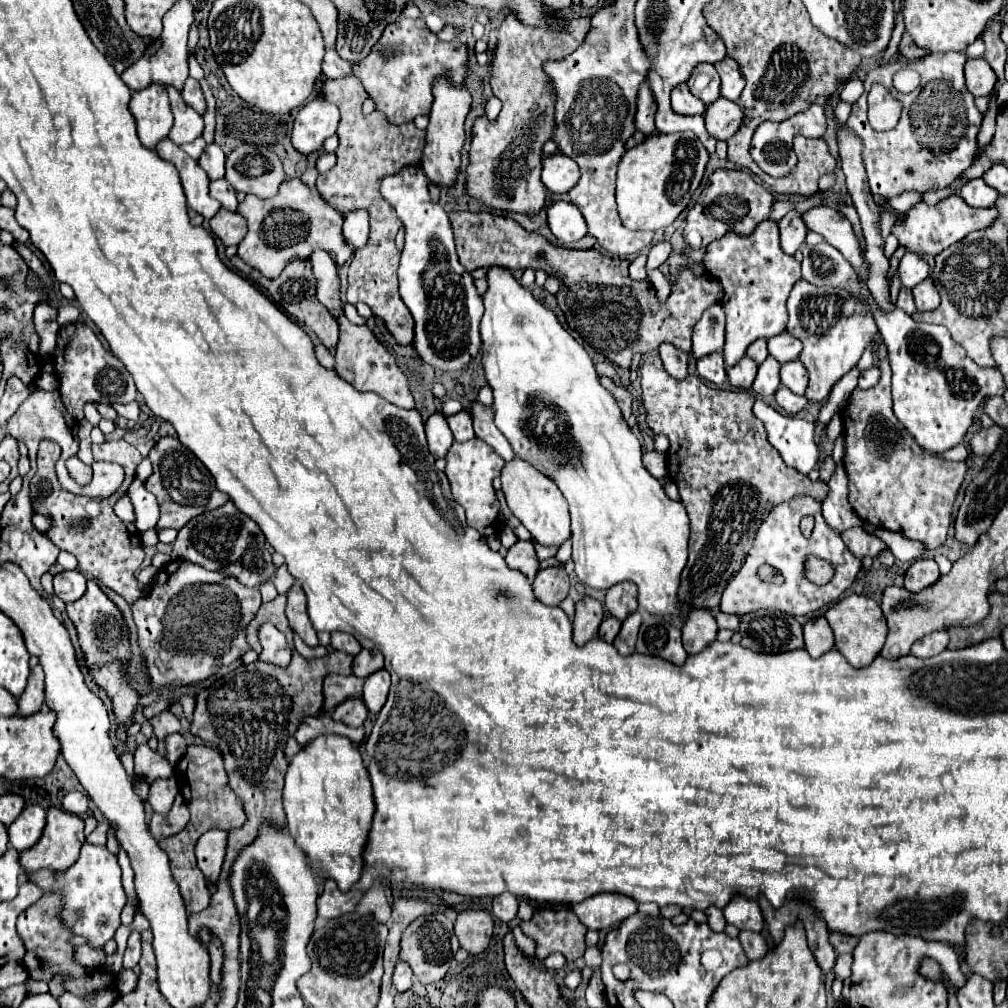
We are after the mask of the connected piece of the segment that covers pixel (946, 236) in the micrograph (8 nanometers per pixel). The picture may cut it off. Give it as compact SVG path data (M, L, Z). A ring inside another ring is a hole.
M951 195L951 197L939 201L933 207L929 207L925 203L919 203L913 209L909 209L907 221L903 225L895 225L893 227L893 235L897 235L899 243L905 245L913 253L937 255L943 249L947 249L949 245L953 245L955 241L961 241L963 237L967 237L967 233L973 233L973 231L979 231L979 229L987 229L987 225L995 223L995 217L999 217L999 211L995 207L977 209L977 207L967 205L963 201L963 197Z

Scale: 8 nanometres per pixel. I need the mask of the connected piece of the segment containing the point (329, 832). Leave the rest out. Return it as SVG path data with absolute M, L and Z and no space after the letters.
M329 735L329 737L315 737L315 741L309 741L299 753L295 753L293 759L289 761L289 769L285 775L283 807L287 815L287 829L295 837L295 843L307 853L313 869L323 877L335 879L341 891L349 891L359 881L363 869L361 853L375 811L369 773L355 745L351 745L347 737Z

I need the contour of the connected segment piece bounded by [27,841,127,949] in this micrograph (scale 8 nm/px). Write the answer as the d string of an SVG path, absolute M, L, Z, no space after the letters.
M83 843L81 855L67 871L51 871L39 869L35 873L27 873L27 881L39 885L49 895L59 895L63 905L59 909L61 923L73 933L87 939L87 945L93 949L101 949L121 925L119 915L127 903L123 885L121 885L121 867L117 857L107 851L107 847Z

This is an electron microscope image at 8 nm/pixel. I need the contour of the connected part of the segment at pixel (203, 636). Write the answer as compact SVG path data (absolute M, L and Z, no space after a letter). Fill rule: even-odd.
M173 561L159 569L151 593L131 605L133 619L139 627L139 647L149 667L151 687L175 689L181 685L197 685L223 665L237 661L249 645L245 641L245 627L259 611L263 599L259 589L251 589L237 581L237 577L223 575L221 571L207 571L191 561Z

